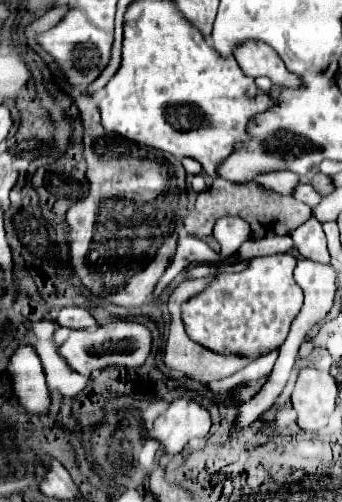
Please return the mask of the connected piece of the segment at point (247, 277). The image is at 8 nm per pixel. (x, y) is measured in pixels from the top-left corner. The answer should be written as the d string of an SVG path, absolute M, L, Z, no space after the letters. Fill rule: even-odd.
M279 253L271 257L255 257L249 261L247 269L241 273L219 275L203 293L193 297L183 305L183 323L193 341L203 347L209 347L219 353L239 353L243 357L265 355L271 349L279 347L291 327L291 321L297 317L297 311L303 303L303 291L293 279L297 259L293 255Z

